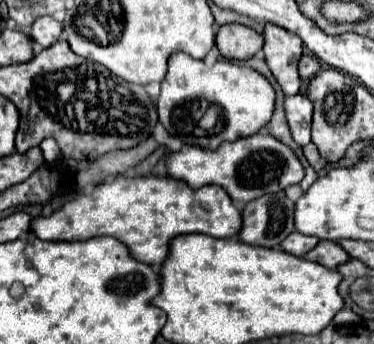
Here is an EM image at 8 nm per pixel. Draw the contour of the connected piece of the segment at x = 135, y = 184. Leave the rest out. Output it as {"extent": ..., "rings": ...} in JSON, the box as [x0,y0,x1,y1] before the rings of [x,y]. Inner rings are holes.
{"extent":[30,177,242,267],"rings":[[[116,177],[112,181],[104,181],[98,187],[94,187],[90,193],[84,193],[82,197],[76,197],[68,203],[64,203],[62,209],[54,211],[50,217],[36,217],[30,225],[30,233],[34,233],[42,241],[84,241],[98,235],[110,235],[116,237],[120,243],[132,251],[132,257],[140,263],[160,267],[168,253],[168,243],[172,237],[182,233],[204,233],[212,237],[236,237],[236,233],[242,227],[242,215],[234,207],[228,193],[224,193],[222,187],[216,185],[204,185],[200,189],[192,189],[184,181],[176,181],[172,177]]]}

